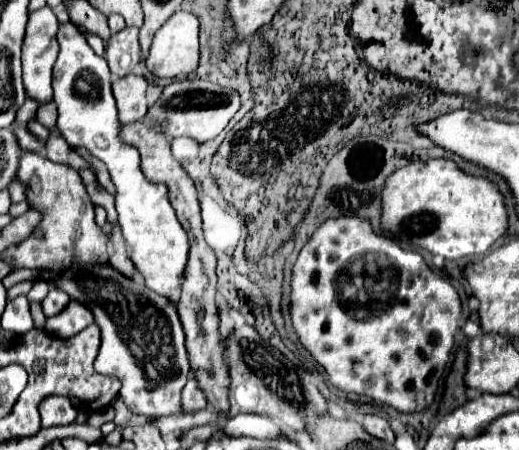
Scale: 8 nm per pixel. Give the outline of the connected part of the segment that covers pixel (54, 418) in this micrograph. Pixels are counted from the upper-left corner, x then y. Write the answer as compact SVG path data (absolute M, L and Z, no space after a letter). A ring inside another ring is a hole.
M45 397L41 401L41 427L53 425L67 425L73 423L77 417L77 409L69 401L69 397Z

